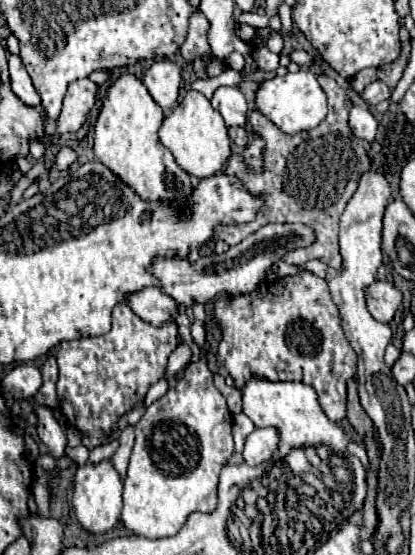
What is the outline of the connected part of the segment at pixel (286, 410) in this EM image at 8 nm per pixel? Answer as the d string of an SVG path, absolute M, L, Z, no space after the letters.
M251 376L241 388L241 394L243 394L243 412L253 420L253 424L289 424L289 434L303 434L305 446L317 448L323 444L331 452L344 455L350 463L354 479L353 494L355 496L361 494L361 498L365 494L366 499L366 469L357 457L348 454L345 450L349 436L323 414L317 402L317 394L311 386L301 384L301 382L271 382L271 380L261 380L259 376Z

